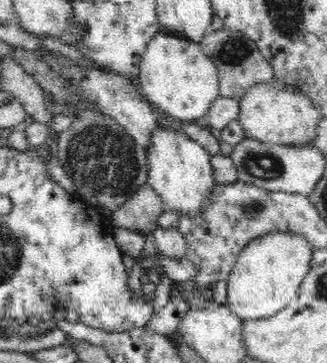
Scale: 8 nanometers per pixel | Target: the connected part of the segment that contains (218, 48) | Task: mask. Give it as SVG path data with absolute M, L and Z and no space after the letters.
M227 28L211 30L199 45L219 71L219 96L221 97L240 101L247 94L249 88L275 79L275 69L265 59L255 40L241 31Z

